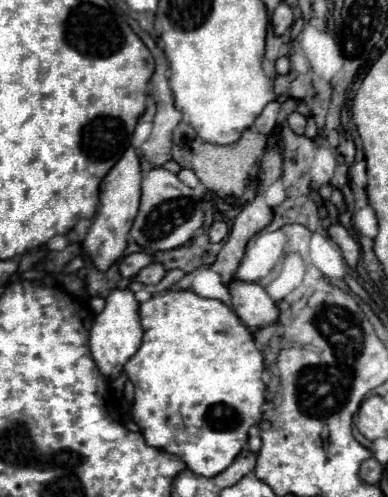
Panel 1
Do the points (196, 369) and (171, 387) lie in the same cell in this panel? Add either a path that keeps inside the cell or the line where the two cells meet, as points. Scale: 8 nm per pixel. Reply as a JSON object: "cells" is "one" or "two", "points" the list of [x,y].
{"cells":"one","points":[[186,383]]}

